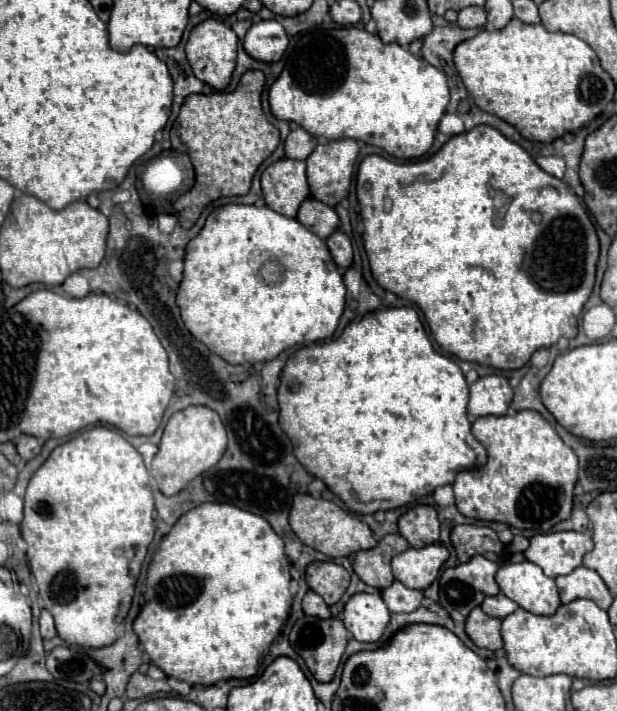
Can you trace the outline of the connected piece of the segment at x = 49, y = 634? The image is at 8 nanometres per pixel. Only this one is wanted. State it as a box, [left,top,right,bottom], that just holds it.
[40,610,56,640]

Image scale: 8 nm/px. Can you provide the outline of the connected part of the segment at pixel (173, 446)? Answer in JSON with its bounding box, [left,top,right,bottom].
[152,406,226,496]

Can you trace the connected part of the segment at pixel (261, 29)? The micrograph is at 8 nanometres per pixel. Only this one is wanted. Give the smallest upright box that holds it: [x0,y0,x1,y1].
[244,20,288,62]

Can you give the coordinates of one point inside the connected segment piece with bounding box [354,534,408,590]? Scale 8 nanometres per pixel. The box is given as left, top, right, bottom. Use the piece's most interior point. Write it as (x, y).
(373, 566)

